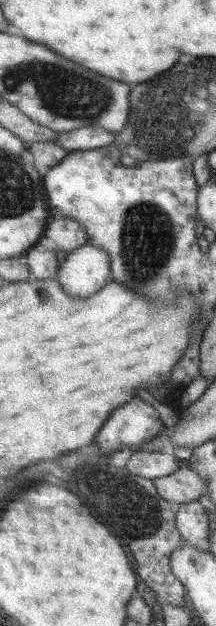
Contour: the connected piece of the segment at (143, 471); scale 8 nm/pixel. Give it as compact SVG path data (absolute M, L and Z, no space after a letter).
M169 450L157 452L133 452L126 460L124 468L131 475L155 479L169 475L175 468L181 467L177 458Z

